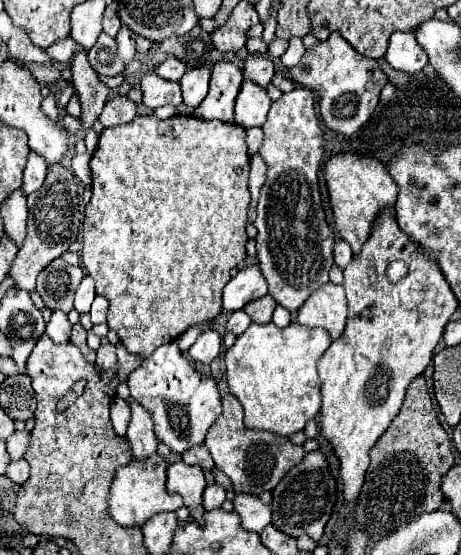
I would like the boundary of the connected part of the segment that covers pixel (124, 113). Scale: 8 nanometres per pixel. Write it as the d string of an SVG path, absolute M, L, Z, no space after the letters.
M114 97L106 101L104 111L98 121L104 127L116 127L122 123L130 123L134 117L136 117L136 103L130 101L128 97Z

